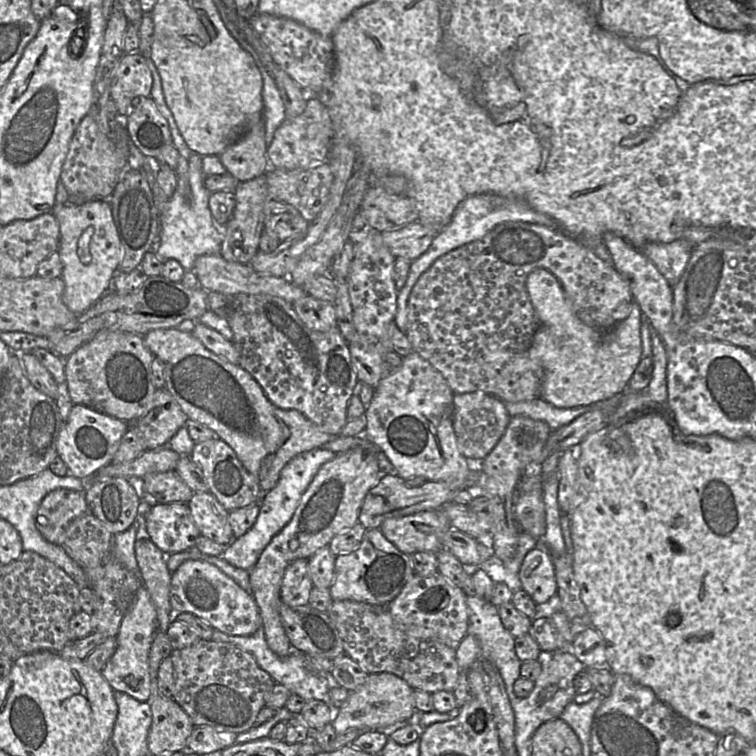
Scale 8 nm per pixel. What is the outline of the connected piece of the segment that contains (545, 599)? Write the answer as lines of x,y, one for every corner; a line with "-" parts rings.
537,546
526,554
518,576
522,589
538,606
550,606
556,601
555,565
545,547

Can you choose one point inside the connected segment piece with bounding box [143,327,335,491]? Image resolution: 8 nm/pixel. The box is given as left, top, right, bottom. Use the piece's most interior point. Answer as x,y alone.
210,389

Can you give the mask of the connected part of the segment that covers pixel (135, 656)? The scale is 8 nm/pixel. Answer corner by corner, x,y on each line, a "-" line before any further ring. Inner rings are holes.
142,585
136,591
121,621
116,635
117,649
101,670
113,690
126,693
140,702
147,702
151,693
149,653
156,628
157,612
148,590

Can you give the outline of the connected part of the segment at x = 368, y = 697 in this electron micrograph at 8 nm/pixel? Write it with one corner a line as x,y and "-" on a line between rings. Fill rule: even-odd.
392,673
369,674
365,683
350,692
347,700
335,709
332,725
338,735
351,729
381,731
395,723
411,719
416,712
414,689
402,678

